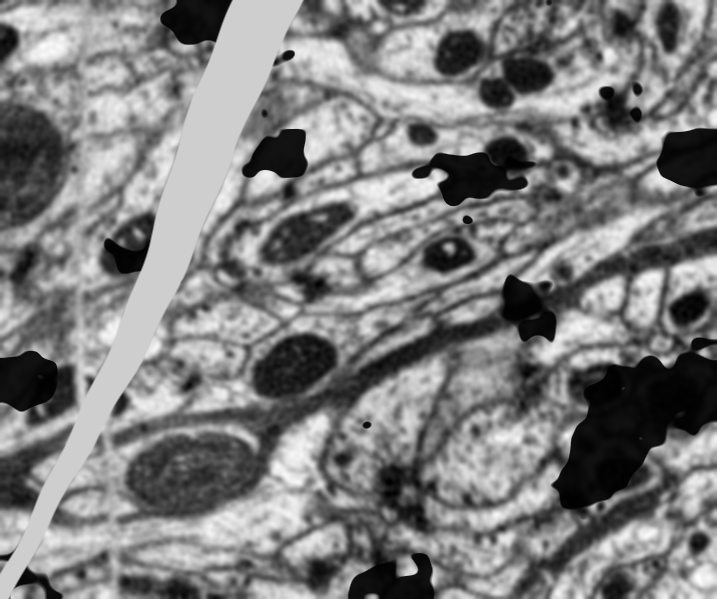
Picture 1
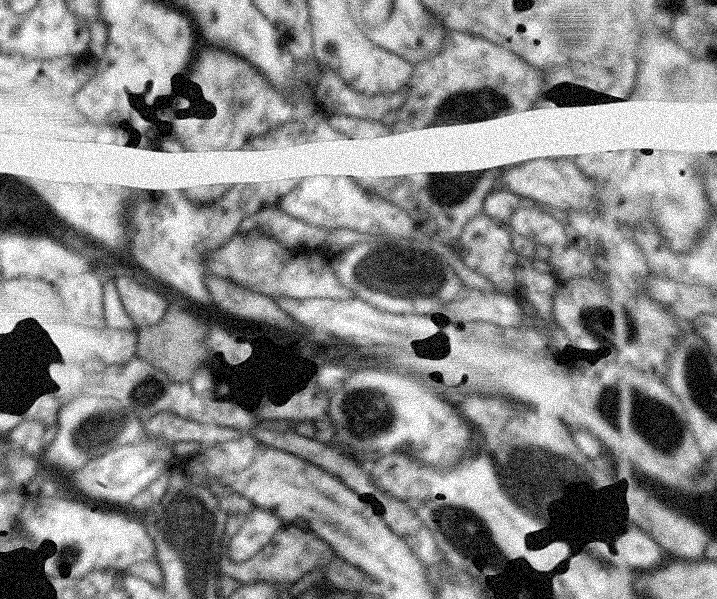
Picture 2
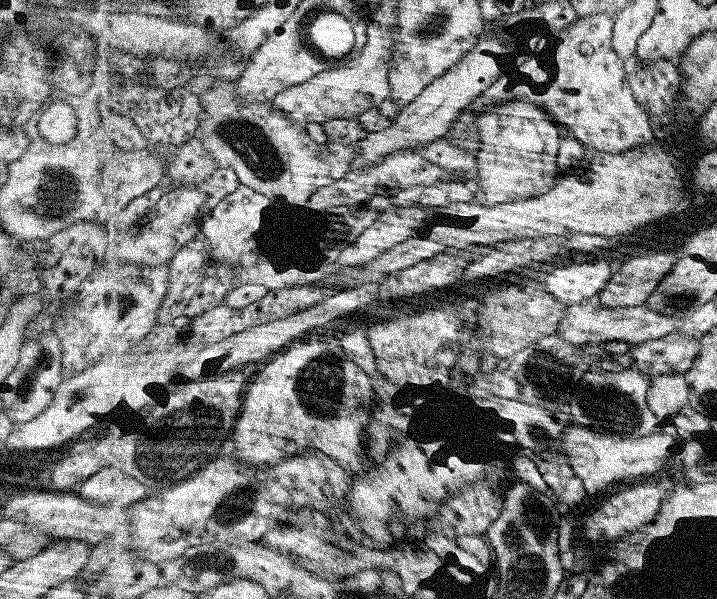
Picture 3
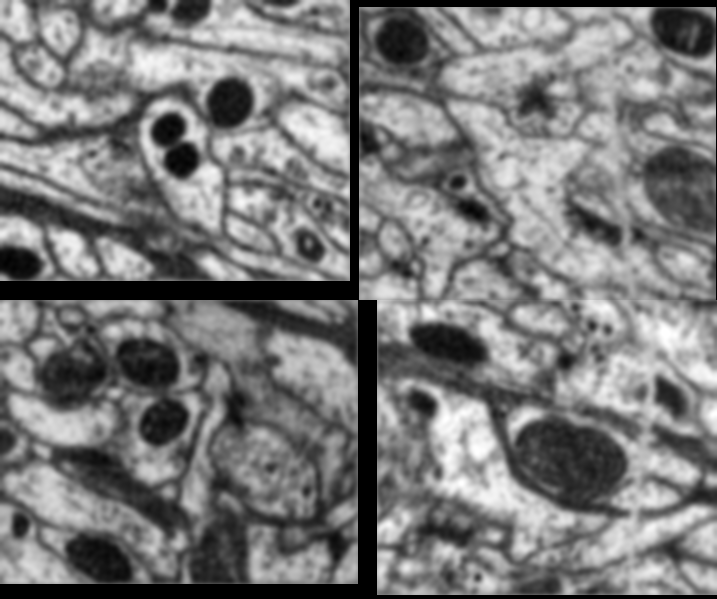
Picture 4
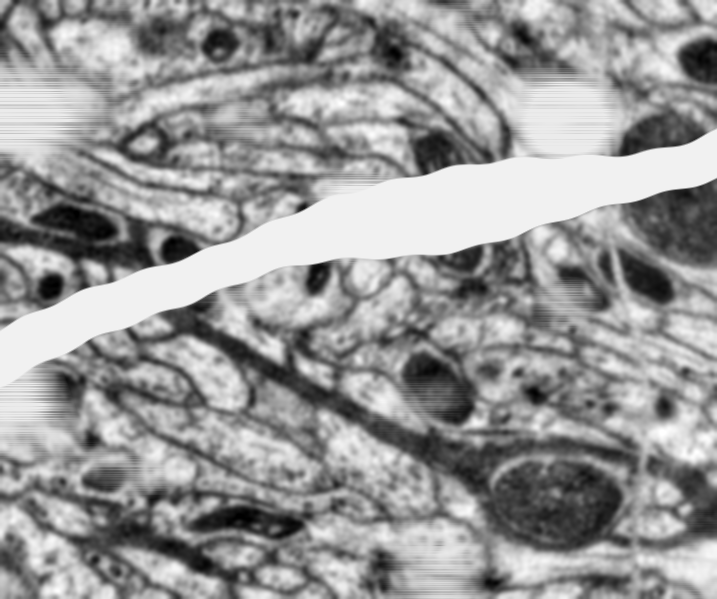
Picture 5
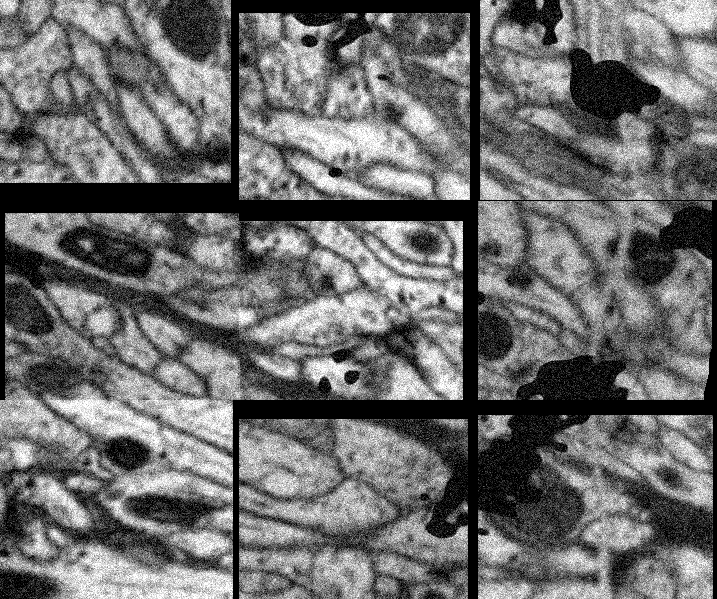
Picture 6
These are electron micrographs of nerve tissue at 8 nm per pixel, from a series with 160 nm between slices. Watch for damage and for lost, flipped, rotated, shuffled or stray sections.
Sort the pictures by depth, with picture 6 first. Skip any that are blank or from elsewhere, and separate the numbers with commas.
6, 5, 1, 4, 3, 2

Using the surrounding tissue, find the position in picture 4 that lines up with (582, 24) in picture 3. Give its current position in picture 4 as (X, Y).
(100, 2)

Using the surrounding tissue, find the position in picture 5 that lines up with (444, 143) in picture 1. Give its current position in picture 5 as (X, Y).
(293, 87)

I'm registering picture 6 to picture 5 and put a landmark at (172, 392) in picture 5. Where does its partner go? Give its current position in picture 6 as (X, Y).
(173, 385)

